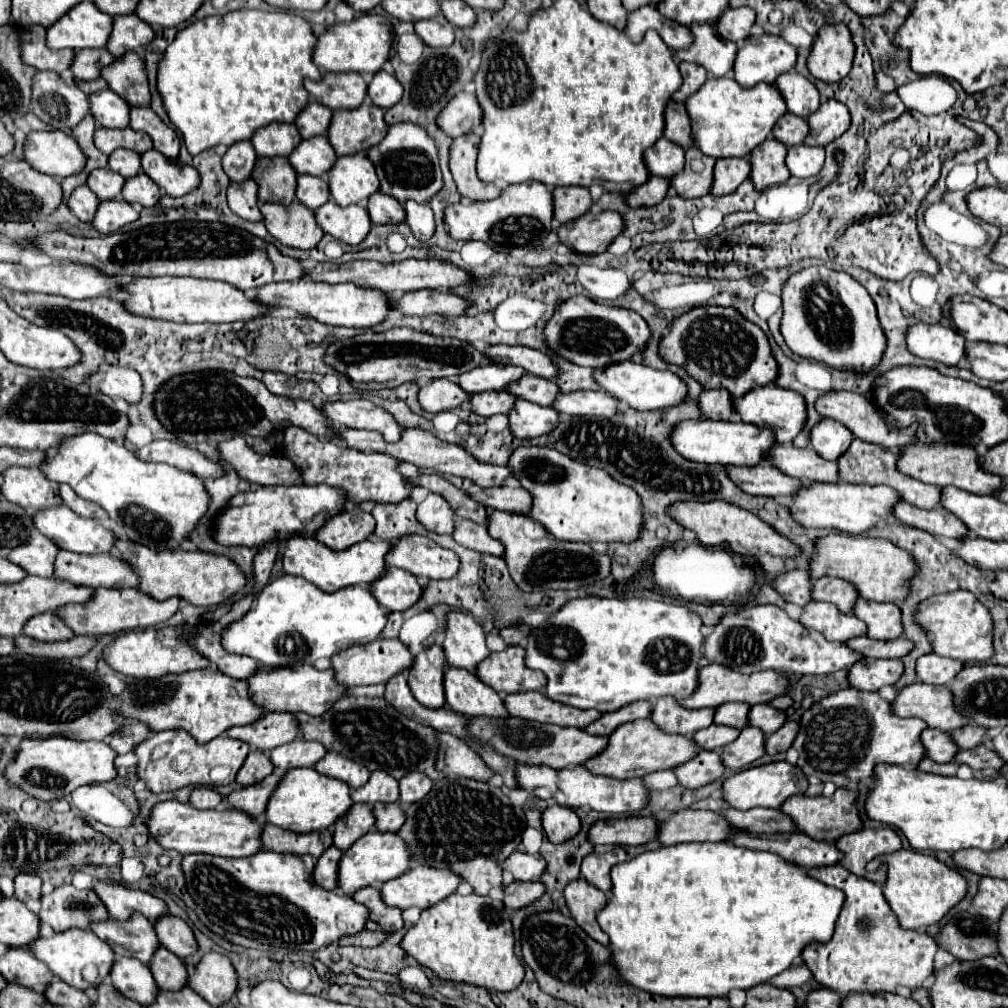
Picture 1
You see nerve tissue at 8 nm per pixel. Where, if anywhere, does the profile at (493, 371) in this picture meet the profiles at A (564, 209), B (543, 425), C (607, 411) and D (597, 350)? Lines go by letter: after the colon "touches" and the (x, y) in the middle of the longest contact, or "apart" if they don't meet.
A: apart
B: apart
C: apart
D: apart

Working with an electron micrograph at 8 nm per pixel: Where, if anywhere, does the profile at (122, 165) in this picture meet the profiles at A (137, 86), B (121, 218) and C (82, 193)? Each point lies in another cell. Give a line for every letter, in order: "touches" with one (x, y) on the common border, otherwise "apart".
A: apart
B: apart
C: apart

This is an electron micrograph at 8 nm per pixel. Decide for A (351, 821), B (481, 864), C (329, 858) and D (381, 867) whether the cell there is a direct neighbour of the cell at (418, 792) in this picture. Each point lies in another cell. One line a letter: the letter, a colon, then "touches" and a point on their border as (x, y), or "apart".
A: apart
B: touches (420, 798)
C: apart
D: apart

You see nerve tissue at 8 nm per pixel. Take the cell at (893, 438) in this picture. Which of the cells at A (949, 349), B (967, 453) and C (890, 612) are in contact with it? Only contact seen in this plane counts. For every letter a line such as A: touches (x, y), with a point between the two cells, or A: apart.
A: apart
B: touches (908, 444)
C: apart

